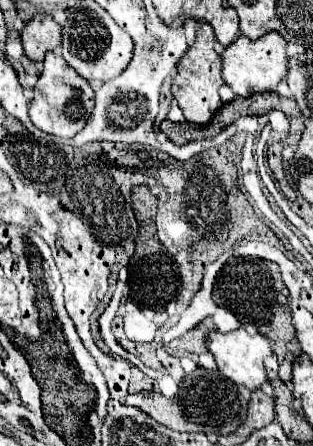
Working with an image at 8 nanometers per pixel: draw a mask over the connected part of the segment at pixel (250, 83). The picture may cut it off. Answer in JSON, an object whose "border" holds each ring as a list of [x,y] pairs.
{"border":[[[271,31],[259,37],[257,41],[251,41],[243,35],[239,35],[229,47],[223,49],[221,59],[223,59],[223,81],[235,91],[239,97],[249,97],[259,91],[275,91],[277,83],[285,77],[287,73],[287,55],[285,55],[285,45],[287,41]]]}

